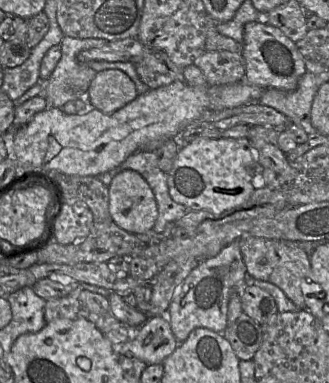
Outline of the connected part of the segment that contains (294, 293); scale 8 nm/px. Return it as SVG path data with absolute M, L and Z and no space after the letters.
M246 237L238 240L248 274L256 279L276 285L300 309L306 309L302 283L310 274L311 263L309 255L297 245L298 242L300 241L273 240L259 237Z

